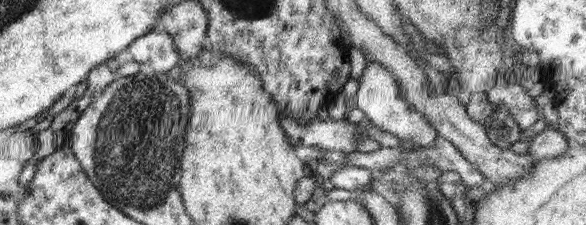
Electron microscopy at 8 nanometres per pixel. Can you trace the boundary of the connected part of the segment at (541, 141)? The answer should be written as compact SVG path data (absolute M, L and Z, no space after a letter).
M546 126L539 134L530 139L527 152L537 162L545 158L556 158L565 155L568 150L569 140L556 126Z

